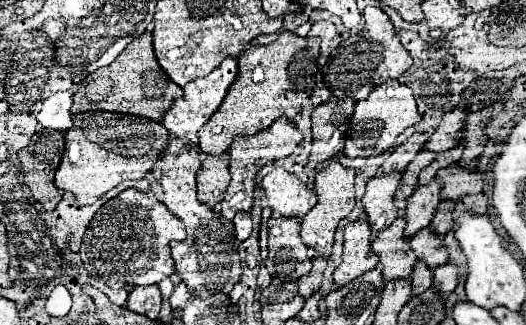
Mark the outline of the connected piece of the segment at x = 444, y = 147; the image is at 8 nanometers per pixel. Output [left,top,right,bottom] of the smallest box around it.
[424,109,466,153]

